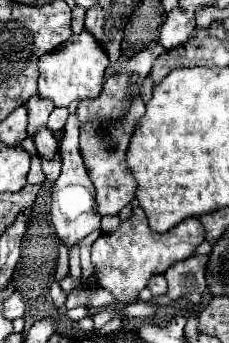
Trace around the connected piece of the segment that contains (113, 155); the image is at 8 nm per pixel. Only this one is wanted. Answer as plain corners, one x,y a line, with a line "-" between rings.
135,98
131,102
131,108
127,112
127,116
123,118
117,118
117,120
99,120
99,118
93,118
93,120
85,120
81,124
81,156
83,156
83,162
87,166
87,172
89,172
89,178
97,190
97,214
101,216
115,216
119,214
121,220
127,220
131,218
131,200
135,196
135,188
137,188
137,182
135,178
131,176
129,168
127,168
127,160
125,160
125,154
127,154
127,146
129,146
129,138
133,136
133,126
137,122
137,118
141,118
145,114
145,104
141,98

